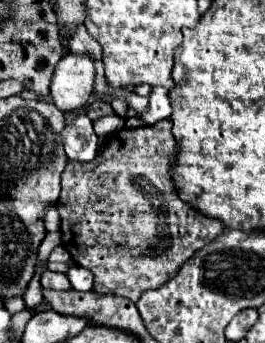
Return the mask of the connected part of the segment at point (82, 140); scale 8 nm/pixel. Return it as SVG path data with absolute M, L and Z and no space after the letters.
M86 114L76 116L76 120L62 130L62 136L64 136L64 150L70 160L86 164L96 156L98 136L94 134L92 120Z

